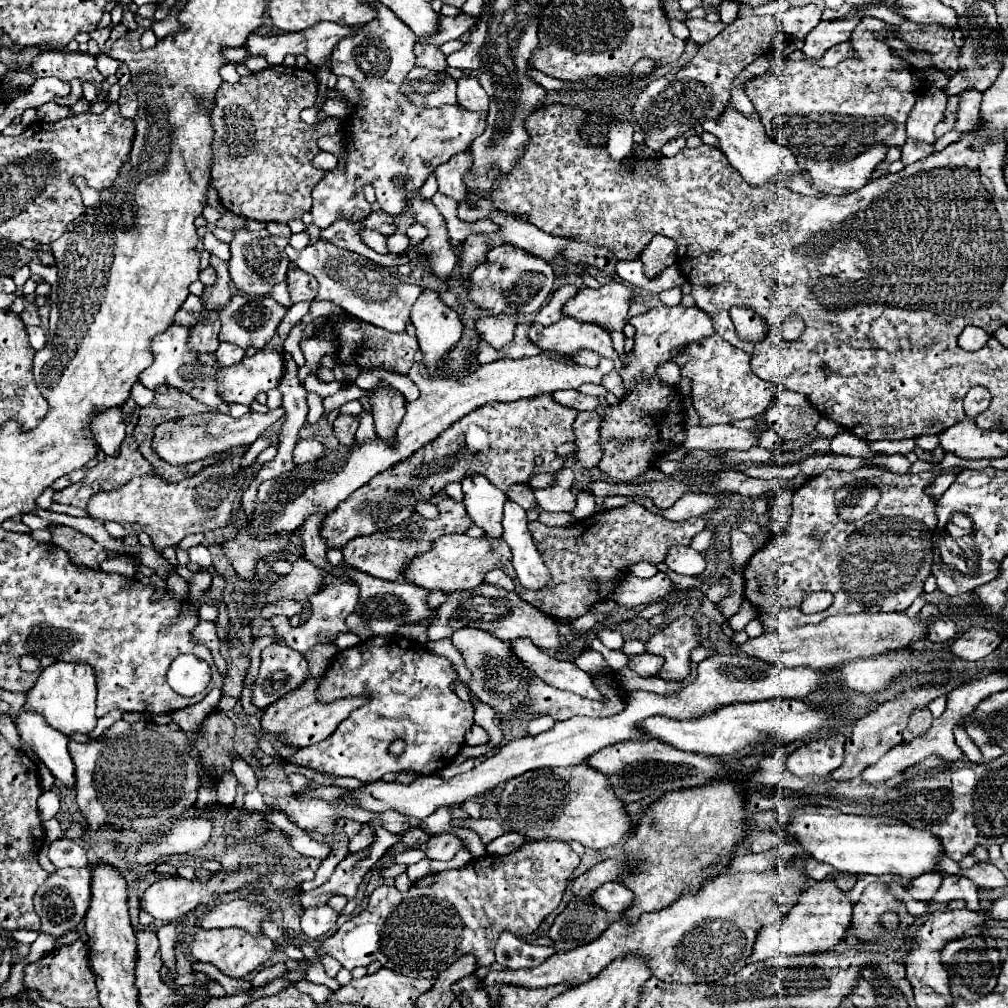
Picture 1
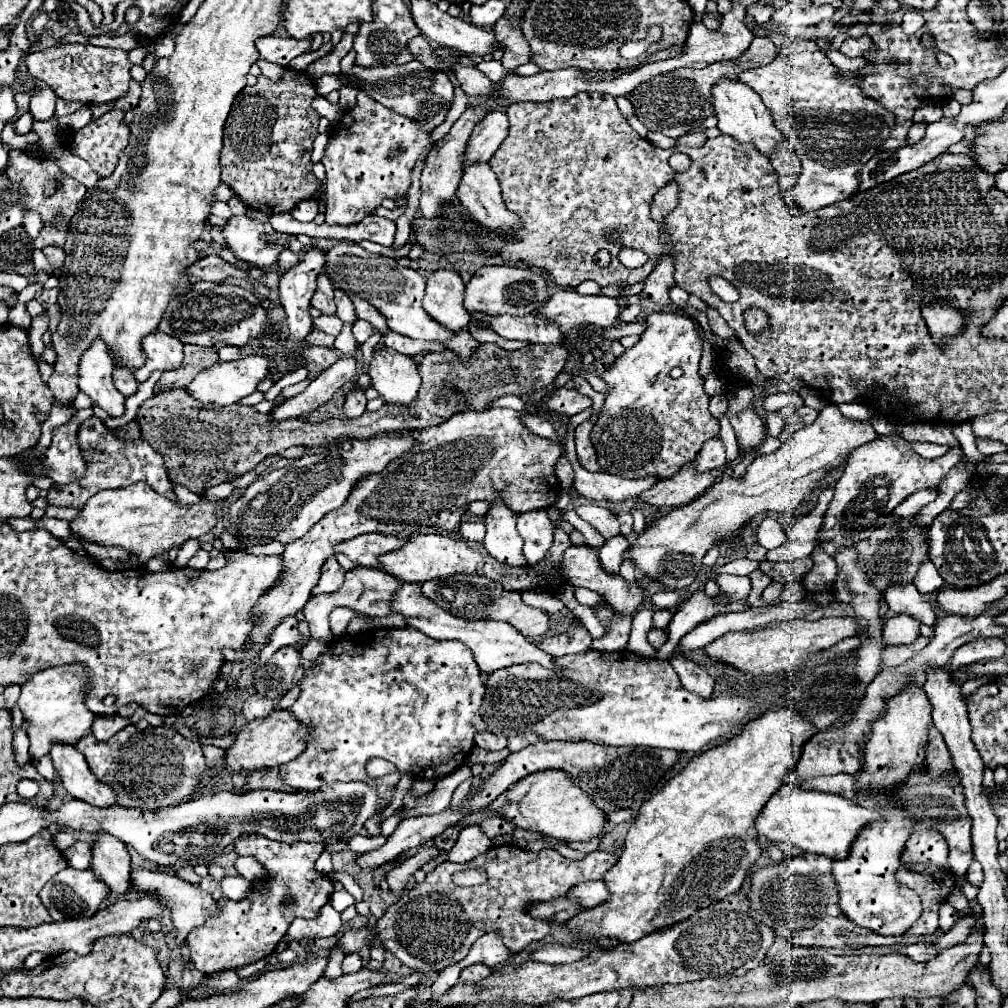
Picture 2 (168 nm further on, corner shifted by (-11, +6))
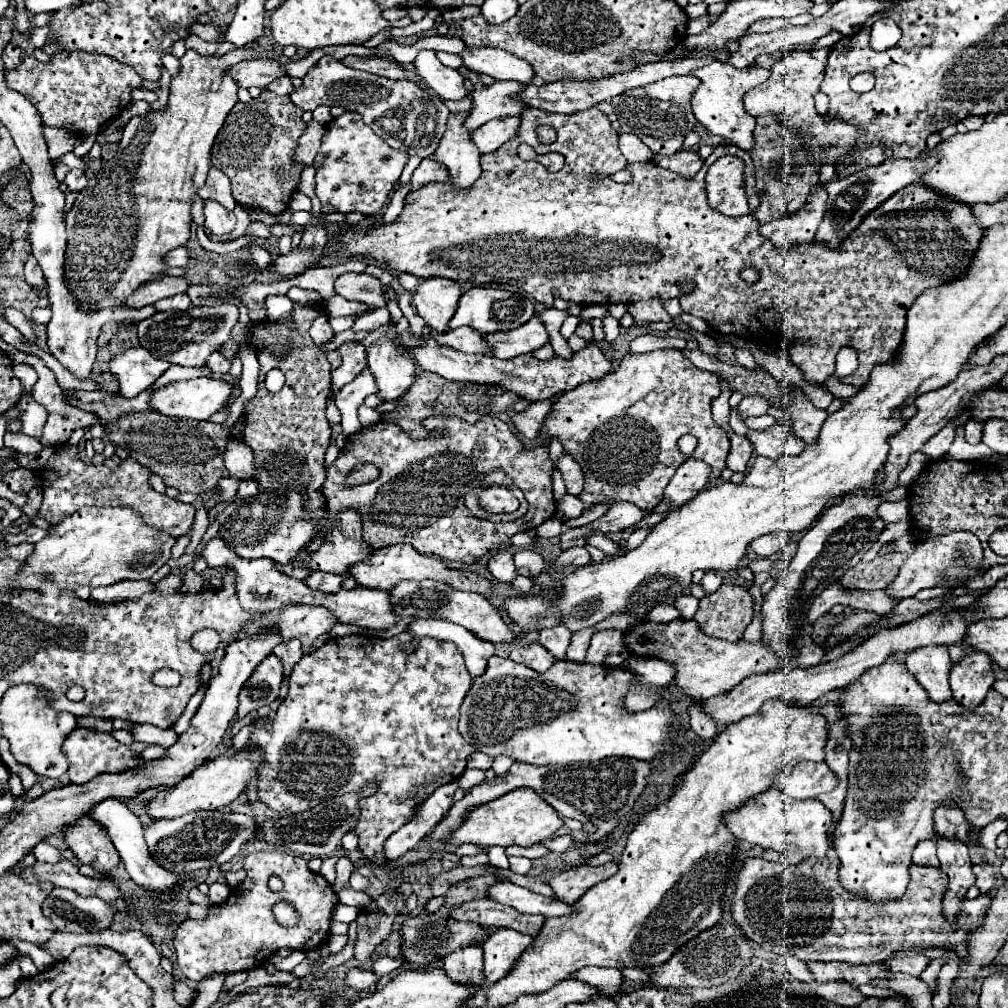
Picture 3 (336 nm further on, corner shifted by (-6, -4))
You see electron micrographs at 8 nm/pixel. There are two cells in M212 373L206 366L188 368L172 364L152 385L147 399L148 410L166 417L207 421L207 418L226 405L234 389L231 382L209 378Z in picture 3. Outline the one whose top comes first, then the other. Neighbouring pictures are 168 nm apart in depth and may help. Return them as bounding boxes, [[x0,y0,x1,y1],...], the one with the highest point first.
[[151,364,210,389],[148,377,234,421]]

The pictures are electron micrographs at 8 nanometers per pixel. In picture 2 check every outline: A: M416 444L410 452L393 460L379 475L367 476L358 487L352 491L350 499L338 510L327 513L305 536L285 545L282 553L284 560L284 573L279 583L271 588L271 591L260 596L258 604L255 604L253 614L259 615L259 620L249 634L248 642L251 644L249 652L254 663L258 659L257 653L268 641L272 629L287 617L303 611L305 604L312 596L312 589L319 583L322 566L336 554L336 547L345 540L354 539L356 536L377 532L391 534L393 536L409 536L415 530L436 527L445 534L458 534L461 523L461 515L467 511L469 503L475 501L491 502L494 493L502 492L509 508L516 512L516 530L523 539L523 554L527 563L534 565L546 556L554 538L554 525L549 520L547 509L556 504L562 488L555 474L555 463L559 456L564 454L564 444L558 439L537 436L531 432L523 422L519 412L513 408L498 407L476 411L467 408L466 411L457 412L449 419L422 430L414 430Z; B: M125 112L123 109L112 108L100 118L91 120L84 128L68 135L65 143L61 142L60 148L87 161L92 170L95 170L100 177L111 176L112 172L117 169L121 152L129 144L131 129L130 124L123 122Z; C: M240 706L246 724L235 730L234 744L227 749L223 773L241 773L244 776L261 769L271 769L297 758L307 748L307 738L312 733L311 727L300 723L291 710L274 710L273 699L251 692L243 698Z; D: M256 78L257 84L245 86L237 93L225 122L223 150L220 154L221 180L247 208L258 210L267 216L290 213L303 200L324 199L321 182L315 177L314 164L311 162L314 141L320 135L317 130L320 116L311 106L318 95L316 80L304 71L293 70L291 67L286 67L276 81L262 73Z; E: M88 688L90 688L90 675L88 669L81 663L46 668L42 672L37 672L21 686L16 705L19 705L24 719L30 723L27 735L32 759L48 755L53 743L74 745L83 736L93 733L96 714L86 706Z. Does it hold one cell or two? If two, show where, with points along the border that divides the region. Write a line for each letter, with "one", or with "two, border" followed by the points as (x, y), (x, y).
A: two, border (546, 509), (535, 508), (518, 514)
B: one
C: two, border (273, 710), (267, 715), (257, 717), (247, 723)
D: one
E: one

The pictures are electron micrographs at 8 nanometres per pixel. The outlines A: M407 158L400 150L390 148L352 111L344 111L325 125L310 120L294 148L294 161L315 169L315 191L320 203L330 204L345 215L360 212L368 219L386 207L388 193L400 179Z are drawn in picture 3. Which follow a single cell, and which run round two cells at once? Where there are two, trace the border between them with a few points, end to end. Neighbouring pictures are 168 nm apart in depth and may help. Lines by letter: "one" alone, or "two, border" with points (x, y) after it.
A: two, border (325, 125), (319, 149), (312, 163), (313, 165)

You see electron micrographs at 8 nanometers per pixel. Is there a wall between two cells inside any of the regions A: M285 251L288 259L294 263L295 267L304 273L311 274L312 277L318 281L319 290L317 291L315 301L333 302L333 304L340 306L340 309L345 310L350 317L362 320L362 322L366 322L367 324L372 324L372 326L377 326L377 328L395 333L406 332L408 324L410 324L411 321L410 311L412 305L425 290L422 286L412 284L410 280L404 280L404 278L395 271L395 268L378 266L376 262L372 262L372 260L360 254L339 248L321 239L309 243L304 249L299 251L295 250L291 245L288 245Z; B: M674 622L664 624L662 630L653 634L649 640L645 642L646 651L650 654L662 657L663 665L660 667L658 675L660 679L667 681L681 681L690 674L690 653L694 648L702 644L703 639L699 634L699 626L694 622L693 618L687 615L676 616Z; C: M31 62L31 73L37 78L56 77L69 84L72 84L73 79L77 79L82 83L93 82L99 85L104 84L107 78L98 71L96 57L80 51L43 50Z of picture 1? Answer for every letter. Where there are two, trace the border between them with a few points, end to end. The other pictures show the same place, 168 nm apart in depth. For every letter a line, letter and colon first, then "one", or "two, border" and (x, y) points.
A: one
B: one
C: one

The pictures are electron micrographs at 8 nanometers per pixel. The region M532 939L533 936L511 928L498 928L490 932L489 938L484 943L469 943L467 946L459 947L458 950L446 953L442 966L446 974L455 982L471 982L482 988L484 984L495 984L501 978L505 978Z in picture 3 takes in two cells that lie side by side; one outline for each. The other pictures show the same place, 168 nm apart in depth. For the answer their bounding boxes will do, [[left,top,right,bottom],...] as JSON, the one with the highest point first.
[[483,928,533,984],[442,943,484,987]]

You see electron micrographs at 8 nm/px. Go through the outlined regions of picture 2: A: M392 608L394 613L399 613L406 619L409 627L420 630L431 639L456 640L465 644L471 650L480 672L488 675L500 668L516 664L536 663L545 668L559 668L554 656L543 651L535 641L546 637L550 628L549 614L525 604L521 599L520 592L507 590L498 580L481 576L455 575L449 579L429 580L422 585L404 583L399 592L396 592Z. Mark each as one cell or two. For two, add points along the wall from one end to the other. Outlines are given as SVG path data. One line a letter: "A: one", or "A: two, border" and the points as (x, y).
A: two, border (420, 585), (419, 589), (427, 598), (454, 615), (467, 620), (505, 621), (534, 640)

